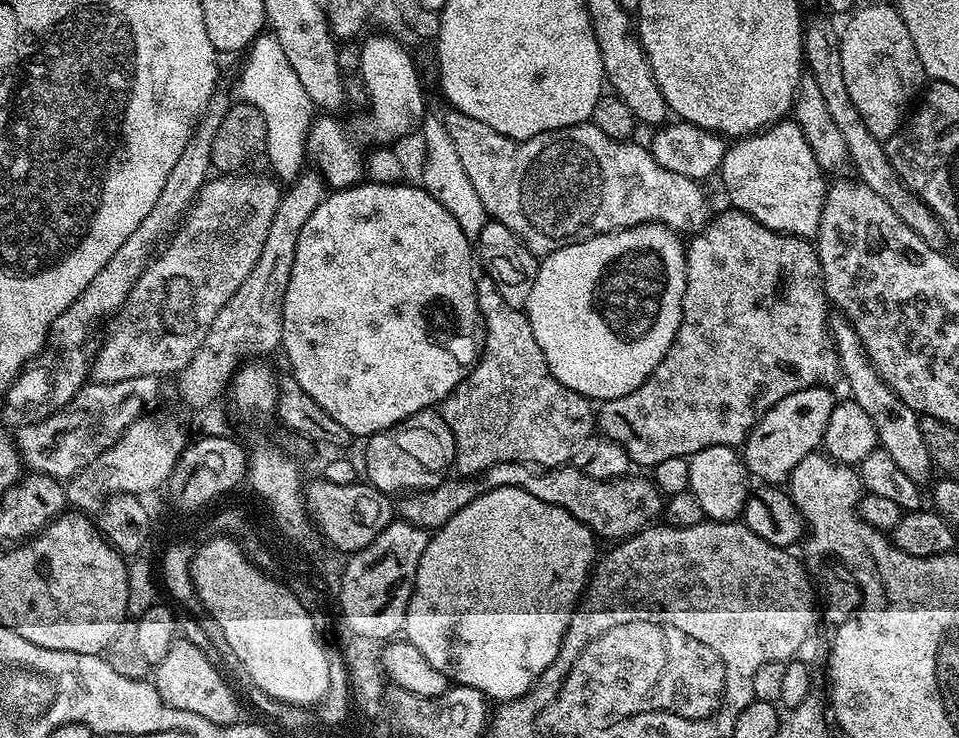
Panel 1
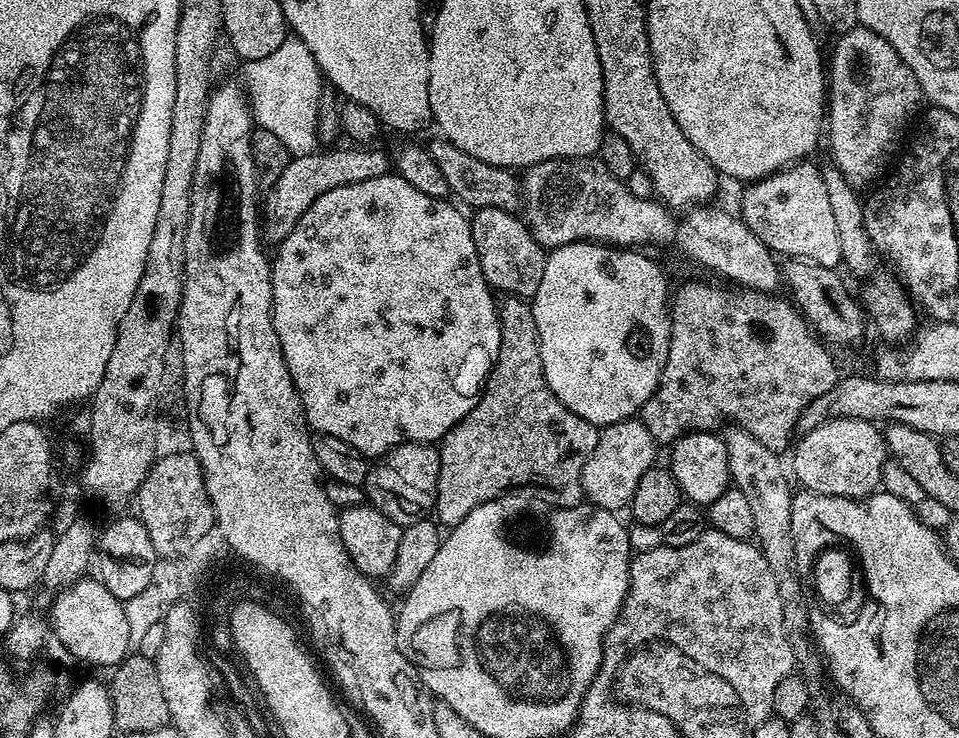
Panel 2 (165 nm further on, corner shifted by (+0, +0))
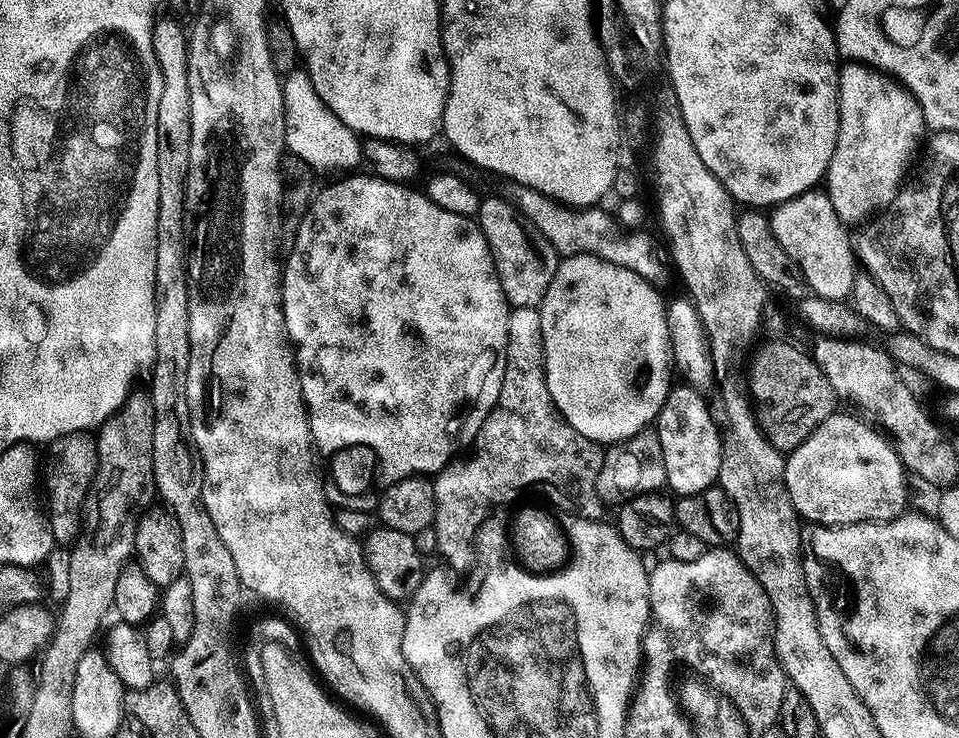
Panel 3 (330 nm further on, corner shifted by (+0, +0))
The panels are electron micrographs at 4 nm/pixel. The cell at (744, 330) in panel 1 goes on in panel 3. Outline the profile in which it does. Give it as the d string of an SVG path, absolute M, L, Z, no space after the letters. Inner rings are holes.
M776 340L750 362L750 392L758 401L758 423L768 441L782 453L793 452L816 427L833 415L836 392L807 351Z

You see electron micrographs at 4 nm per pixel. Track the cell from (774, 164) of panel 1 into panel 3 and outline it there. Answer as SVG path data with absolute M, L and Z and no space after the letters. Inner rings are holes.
M827 191L803 192L771 209L772 233L786 250L793 265L804 275L808 292L823 300L847 301L858 275L854 240L843 220L838 218Z

